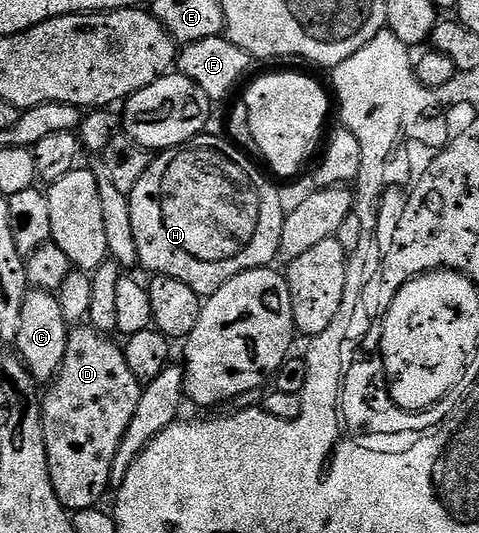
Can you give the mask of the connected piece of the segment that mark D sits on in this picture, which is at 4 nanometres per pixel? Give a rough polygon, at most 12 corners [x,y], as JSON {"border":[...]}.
{"border":[[69,333],[43,395],[51,485],[91,510],[143,385],[124,350]]}

